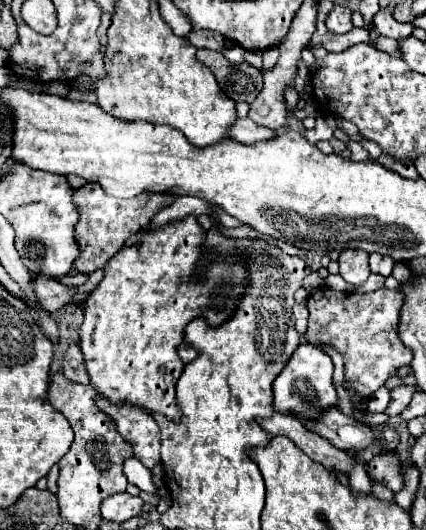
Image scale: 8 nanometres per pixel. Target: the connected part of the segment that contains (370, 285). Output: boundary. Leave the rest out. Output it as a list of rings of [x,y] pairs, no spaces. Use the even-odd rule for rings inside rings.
[[[370,274],[370,278],[362,286],[358,286],[356,290],[358,292],[370,292],[370,290],[378,290],[382,286],[384,286],[384,278],[380,274]]]

